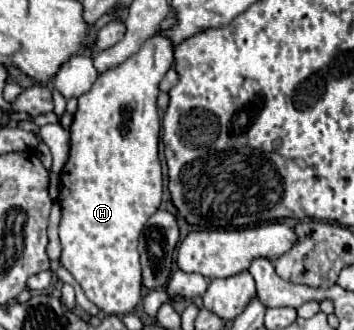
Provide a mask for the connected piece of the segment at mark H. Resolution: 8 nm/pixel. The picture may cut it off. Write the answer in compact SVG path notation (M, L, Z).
M159 30L143 42L143 46L127 58L123 64L99 74L91 90L79 96L79 106L71 124L71 152L61 170L61 194L63 220L59 226L59 238L63 244L61 264L81 284L85 296L107 314L127 314L141 298L139 282L139 252L137 240L161 204L161 162L157 156L161 122L157 116L157 86L173 64L171 42L159 34Z

